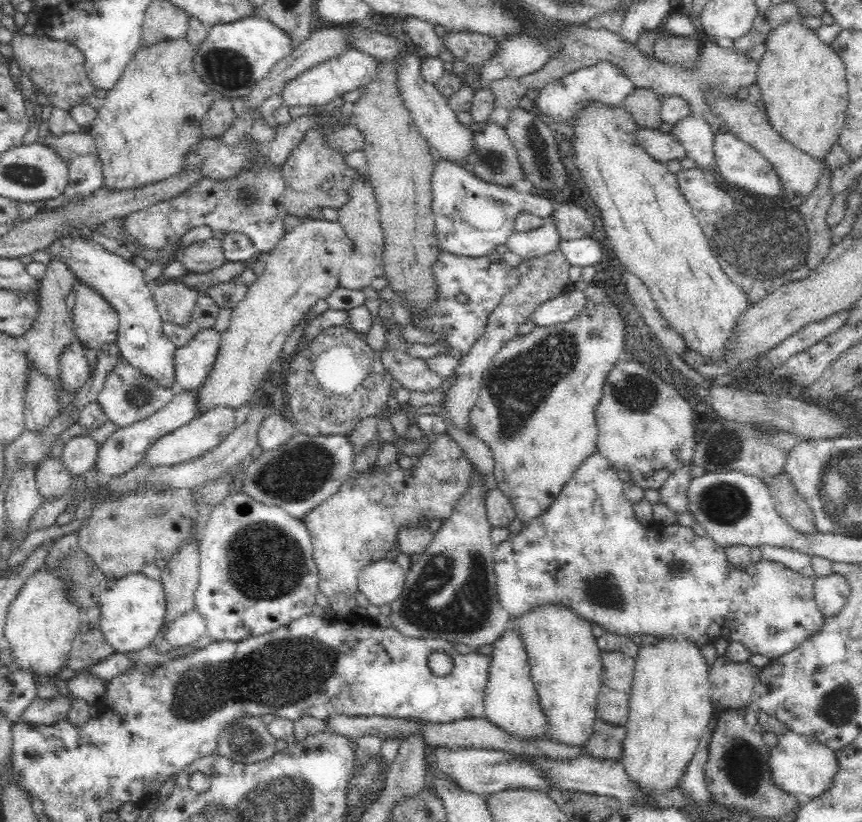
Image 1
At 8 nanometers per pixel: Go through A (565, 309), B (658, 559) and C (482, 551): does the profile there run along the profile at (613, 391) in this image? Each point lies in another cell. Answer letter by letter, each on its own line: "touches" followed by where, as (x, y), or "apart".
A: apart
B: touches (608, 459)
C: apart

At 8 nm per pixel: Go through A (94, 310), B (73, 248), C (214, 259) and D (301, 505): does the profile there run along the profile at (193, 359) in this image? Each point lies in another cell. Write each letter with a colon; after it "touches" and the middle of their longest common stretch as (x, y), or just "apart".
A: apart
B: touches (173, 366)
C: apart
D: apart

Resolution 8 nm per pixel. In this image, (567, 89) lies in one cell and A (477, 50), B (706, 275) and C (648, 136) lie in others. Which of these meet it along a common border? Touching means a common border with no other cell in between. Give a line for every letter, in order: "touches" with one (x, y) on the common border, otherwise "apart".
A: apart
B: touches (597, 101)
C: apart

